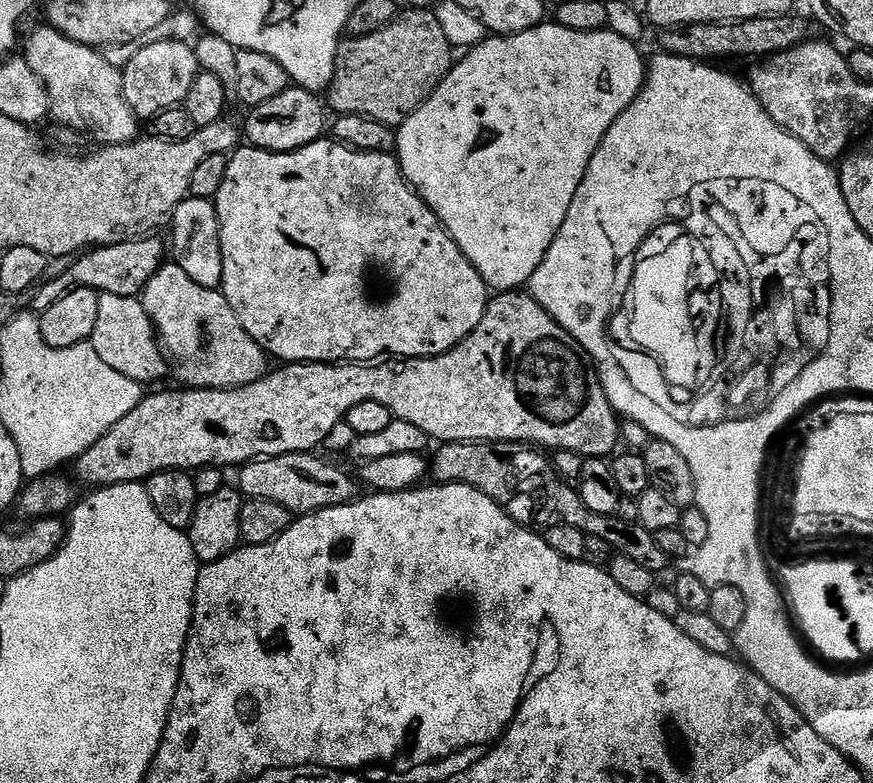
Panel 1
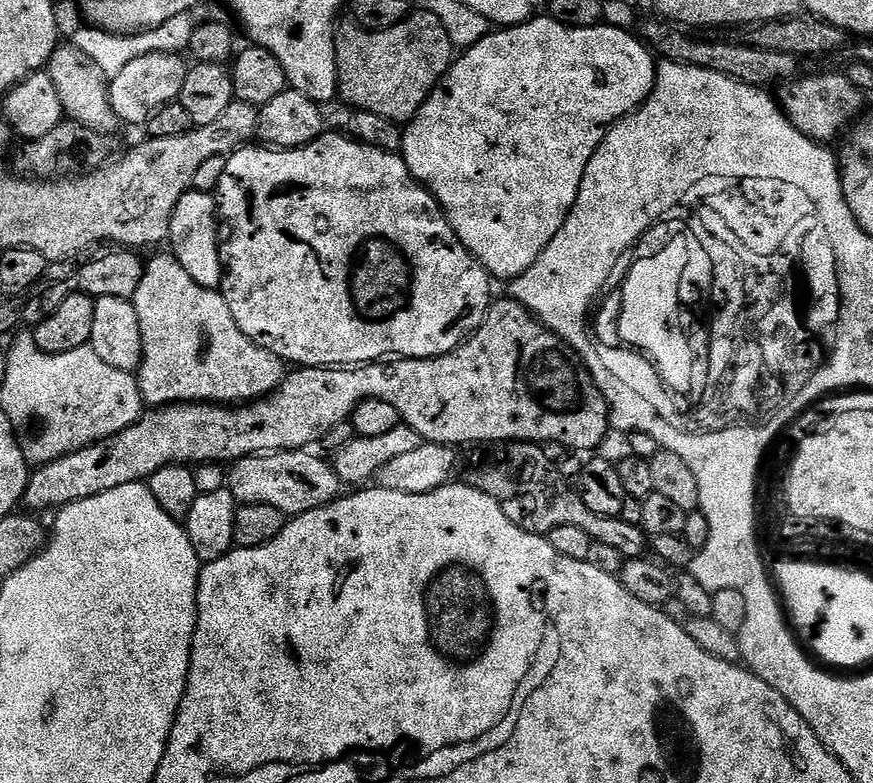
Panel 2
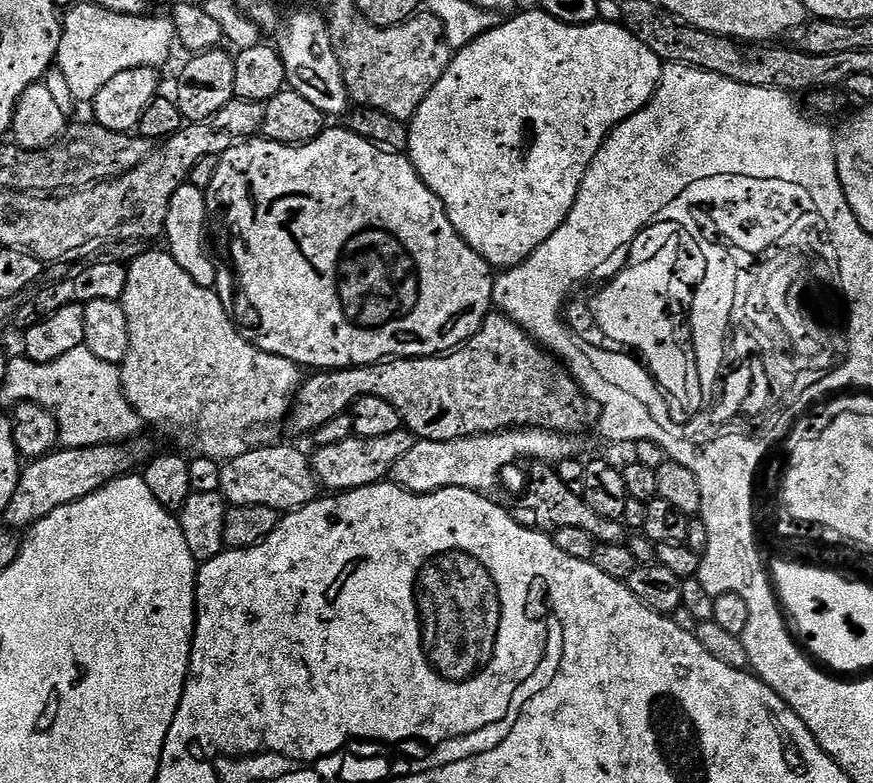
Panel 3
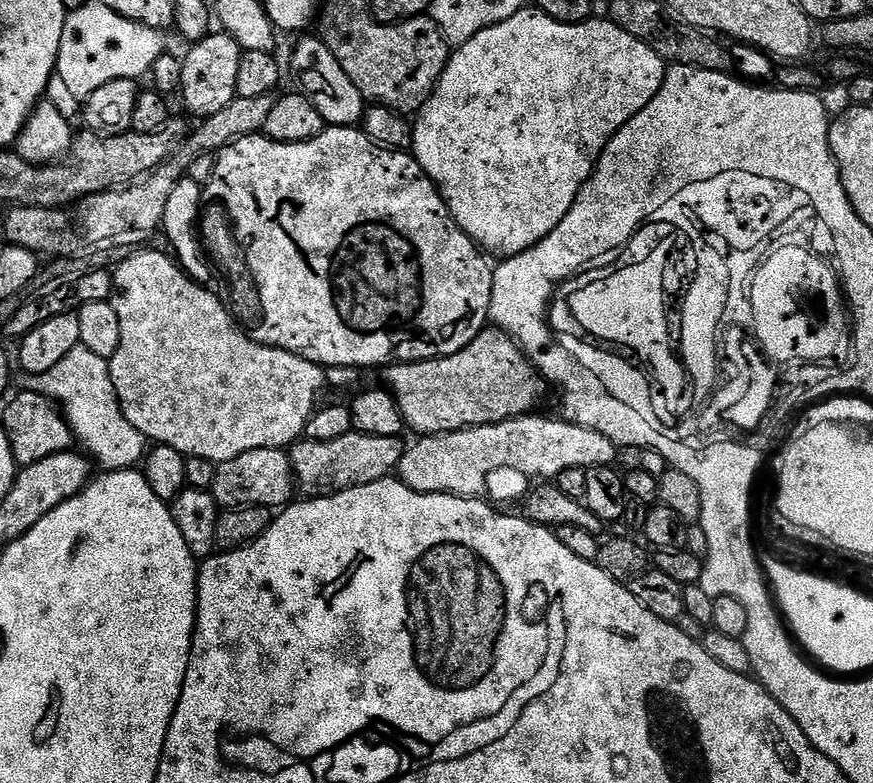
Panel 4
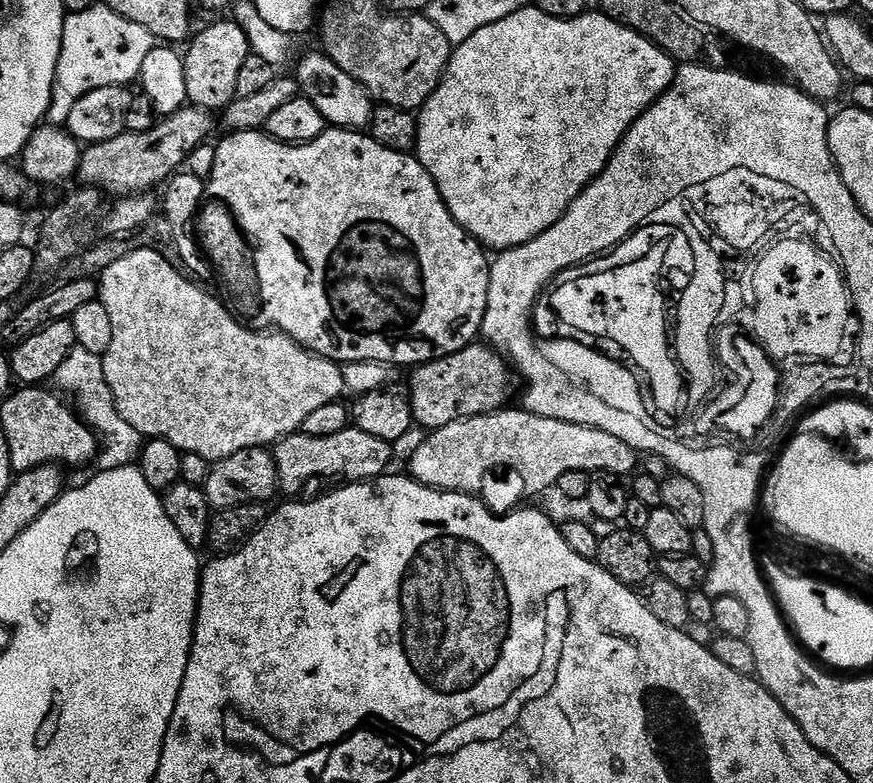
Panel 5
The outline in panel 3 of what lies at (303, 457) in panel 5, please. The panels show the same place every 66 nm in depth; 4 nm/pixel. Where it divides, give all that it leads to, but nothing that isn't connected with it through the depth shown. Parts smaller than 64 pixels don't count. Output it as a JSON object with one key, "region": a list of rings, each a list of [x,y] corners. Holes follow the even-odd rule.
{"region":[[[401,426],[394,434],[386,434],[382,438],[362,438],[352,435],[346,442],[334,442],[334,446],[322,446],[311,453],[312,468],[316,479],[329,493],[349,492],[352,488],[365,488],[371,484],[379,484],[391,473],[394,462],[403,458],[414,446],[417,437],[407,428]]]}

